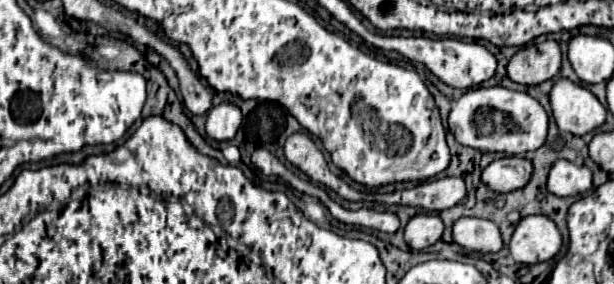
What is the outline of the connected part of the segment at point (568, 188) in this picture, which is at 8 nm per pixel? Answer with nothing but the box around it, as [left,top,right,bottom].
[547,160,591,196]

